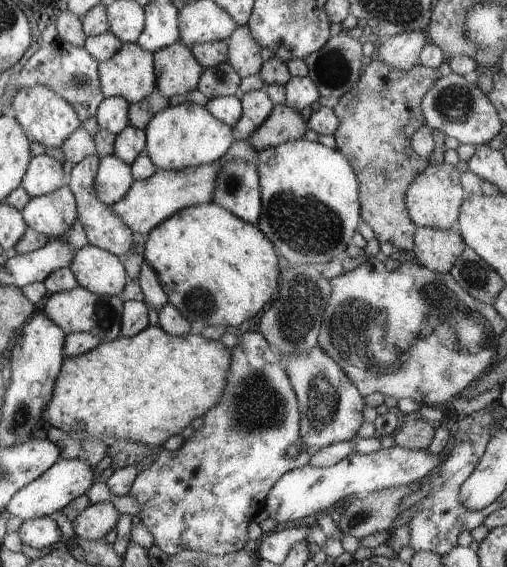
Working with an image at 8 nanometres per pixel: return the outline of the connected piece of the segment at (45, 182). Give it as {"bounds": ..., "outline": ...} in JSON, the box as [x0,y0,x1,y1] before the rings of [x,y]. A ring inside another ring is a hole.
{"bounds":[21,154,68,197],"outline":[[[45,154],[32,157],[21,185],[30,196],[37,197],[66,187],[68,180],[63,164]]]}

